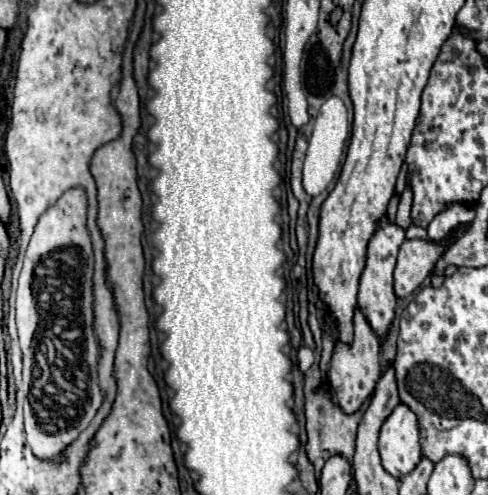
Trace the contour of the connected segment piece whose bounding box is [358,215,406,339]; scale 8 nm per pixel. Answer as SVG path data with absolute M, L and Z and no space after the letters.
M384 215L378 225L376 225L376 233L372 235L370 243L368 243L368 253L366 253L366 265L364 271L360 275L360 291L358 291L358 305L364 311L368 323L372 325L372 329L378 333L380 339L386 337L392 319L394 319L394 305L396 305L396 295L392 289L392 273L396 267L396 255L398 249L402 245L402 241L406 239L406 233L402 227L398 227L396 223L390 223L388 217Z

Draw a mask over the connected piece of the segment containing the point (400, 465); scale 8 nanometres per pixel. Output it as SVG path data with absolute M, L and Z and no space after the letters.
M398 403L398 407L384 421L378 449L384 469L396 479L408 475L418 465L422 459L420 429L418 419L408 405Z

